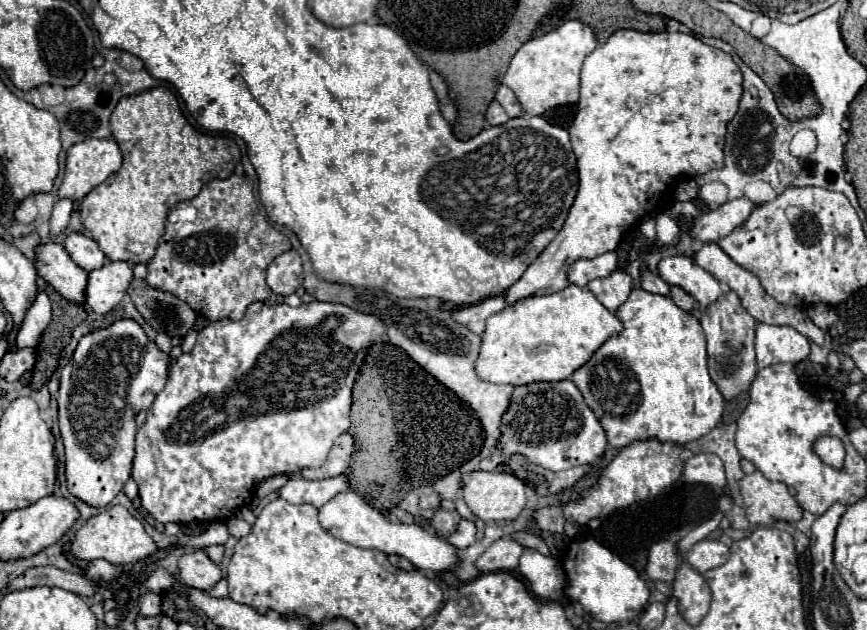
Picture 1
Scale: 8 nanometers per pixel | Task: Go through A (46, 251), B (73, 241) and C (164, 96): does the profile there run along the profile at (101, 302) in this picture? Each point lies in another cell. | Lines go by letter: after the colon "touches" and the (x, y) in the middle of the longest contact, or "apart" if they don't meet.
A: touches (84, 287)
B: touches (98, 267)
C: touches (120, 260)

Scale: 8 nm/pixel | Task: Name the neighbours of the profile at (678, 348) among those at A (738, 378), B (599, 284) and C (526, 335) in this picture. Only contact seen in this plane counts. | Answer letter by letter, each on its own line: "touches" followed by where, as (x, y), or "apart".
A: touches (706, 362)
B: touches (625, 300)
C: touches (600, 345)

